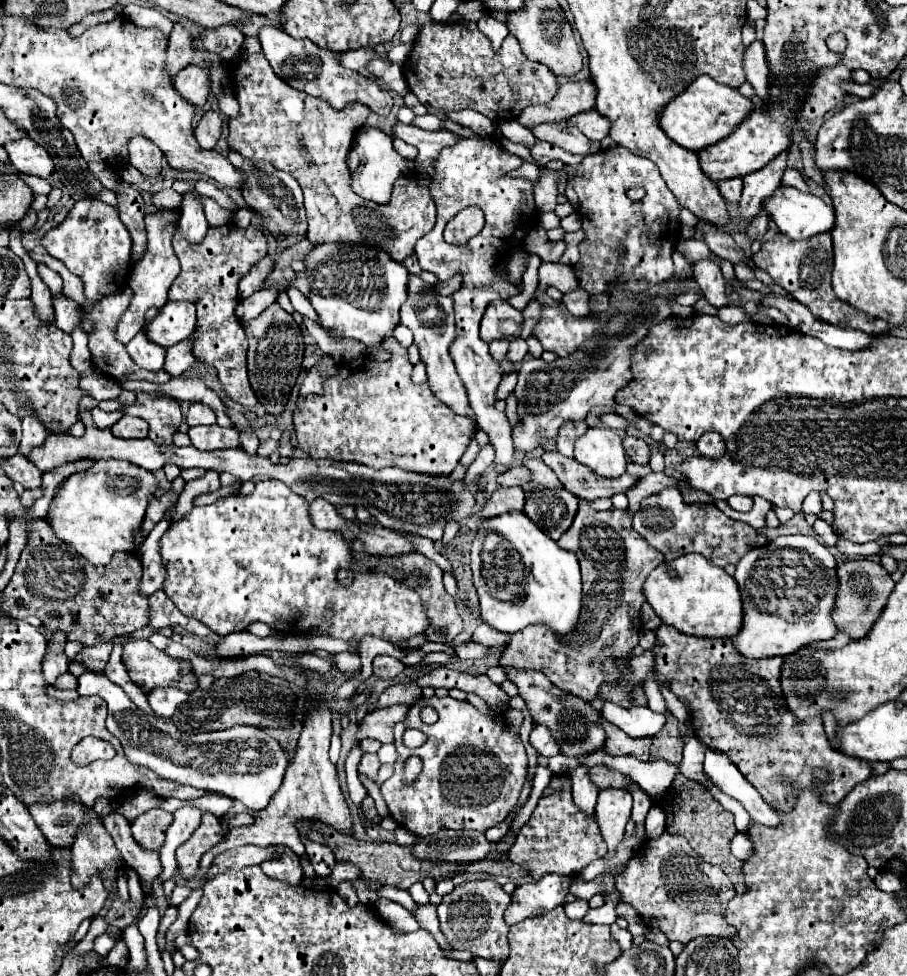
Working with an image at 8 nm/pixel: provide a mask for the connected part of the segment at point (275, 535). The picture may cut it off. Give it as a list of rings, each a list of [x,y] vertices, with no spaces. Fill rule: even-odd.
[[[262,480],[256,484],[250,496],[236,494],[220,498],[210,506],[192,508],[160,538],[160,556],[166,568],[166,580],[162,586],[166,596],[184,616],[200,620],[218,636],[242,632],[252,622],[264,622],[282,634],[308,632],[318,628],[318,624],[324,620],[326,608],[334,610],[334,620],[328,628],[328,636],[332,638],[362,640],[366,634],[372,634],[398,642],[422,634],[428,626],[428,618],[422,610],[418,594],[388,574],[370,570],[356,572],[356,580],[348,588],[340,588],[336,584],[336,572],[340,568],[358,570],[358,564],[350,554],[350,544],[340,536],[340,532],[314,528],[308,514],[308,504],[284,482]]]

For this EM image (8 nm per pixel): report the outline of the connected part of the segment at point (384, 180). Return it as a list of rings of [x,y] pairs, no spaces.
[[[370,126],[368,132],[360,132],[356,136],[354,150],[360,156],[360,166],[352,172],[352,190],[358,196],[366,198],[366,200],[374,200],[376,204],[388,204],[396,180],[400,176],[406,176],[406,172],[412,172],[414,170],[414,160],[402,158],[394,150],[392,138],[386,132],[382,132],[380,128],[376,128],[376,126]]]

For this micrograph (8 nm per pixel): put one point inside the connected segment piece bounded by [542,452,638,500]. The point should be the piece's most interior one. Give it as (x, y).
(583, 483)

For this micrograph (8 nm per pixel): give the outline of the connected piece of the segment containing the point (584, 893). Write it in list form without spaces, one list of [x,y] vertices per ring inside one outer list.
[[[598,876],[596,880],[582,880],[582,878],[574,878],[574,882],[570,884],[570,892],[576,896],[576,898],[582,898],[582,900],[590,900],[596,892],[598,892],[598,886],[600,886],[600,880],[602,876]]]

